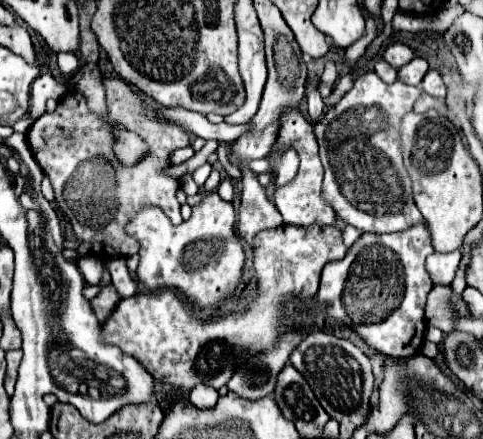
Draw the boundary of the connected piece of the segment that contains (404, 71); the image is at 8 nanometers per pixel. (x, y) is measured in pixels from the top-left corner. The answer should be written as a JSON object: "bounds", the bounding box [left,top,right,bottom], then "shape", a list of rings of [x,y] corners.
{"bounds":[399,58,429,86],"shape":[[[413,58],[409,64],[405,64],[399,70],[399,80],[405,84],[411,84],[411,86],[419,86],[421,80],[425,78],[427,70],[429,70],[429,64],[425,58]]]}

